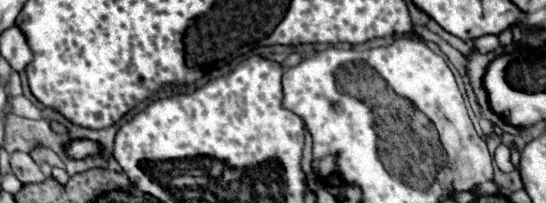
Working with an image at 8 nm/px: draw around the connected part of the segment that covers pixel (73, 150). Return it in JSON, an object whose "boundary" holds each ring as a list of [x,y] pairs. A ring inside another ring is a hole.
{"boundary":[[[88,139],[70,141],[70,143],[66,145],[66,153],[68,153],[70,157],[74,157],[74,159],[82,159],[82,157],[86,157],[86,155],[92,155],[92,153],[96,153],[98,149],[100,149],[98,143],[88,141]]]}

